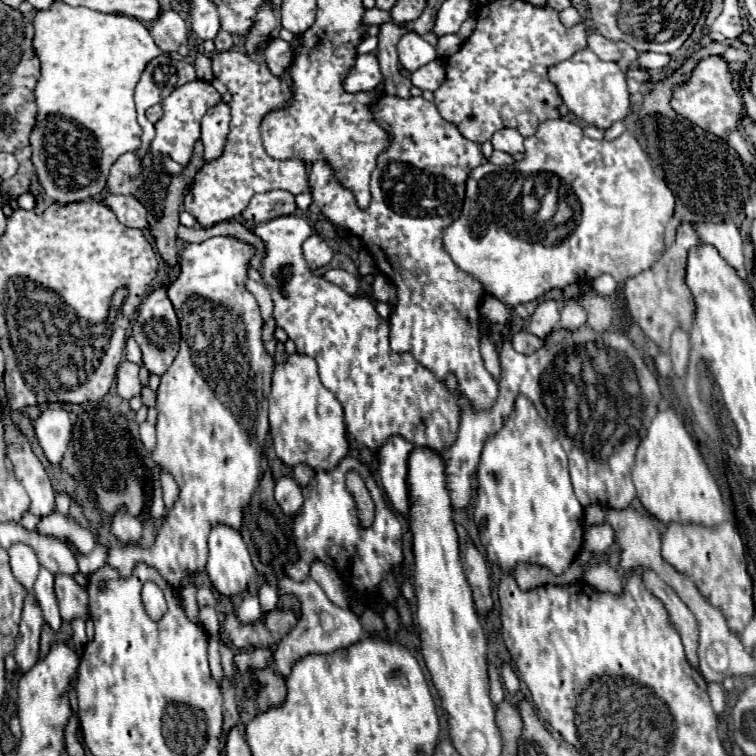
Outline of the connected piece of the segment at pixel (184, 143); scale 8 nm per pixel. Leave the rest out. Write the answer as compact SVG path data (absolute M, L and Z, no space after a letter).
M204 80L188 82L188 84L180 86L180 88L176 88L168 98L164 98L162 100L164 116L154 124L156 136L154 136L154 140L150 144L152 160L162 162L164 156L170 156L180 166L186 166L190 162L190 158L192 158L194 144L200 140L200 120L218 102L220 102L220 94L214 90L214 86L210 82L204 82Z

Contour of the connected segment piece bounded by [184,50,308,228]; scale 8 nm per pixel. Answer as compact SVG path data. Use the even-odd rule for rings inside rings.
M236 50L214 54L212 70L214 76L232 94L232 100L228 104L232 110L232 120L224 154L218 160L204 164L200 176L196 176L192 188L184 198L186 212L190 212L202 228L210 228L226 220L240 220L242 212L248 208L248 202L258 192L270 192L276 188L288 190L292 194L308 192L306 162L300 158L276 160L268 156L268 152L262 146L262 134L260 134L260 124L266 114L290 108L292 104L290 76L284 76L280 80L270 74L266 64L256 62L248 54Z

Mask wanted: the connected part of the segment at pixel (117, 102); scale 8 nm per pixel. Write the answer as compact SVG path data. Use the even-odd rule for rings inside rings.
M54 2L48 12L34 16L34 52L40 60L40 78L36 86L38 116L30 134L32 164L38 172L42 190L58 204L68 206L98 196L106 188L112 164L124 152L140 148L142 128L136 122L134 88L146 64L157 56L188 60L178 52L164 53L152 40L146 26L124 14L102 14L84 6L68 6Z

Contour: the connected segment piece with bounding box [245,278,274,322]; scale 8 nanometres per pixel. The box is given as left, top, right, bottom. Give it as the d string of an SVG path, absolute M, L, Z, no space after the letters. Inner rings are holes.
M247 279L246 289L256 298L264 322L268 321L273 314L274 303L272 302L269 290L262 284Z

